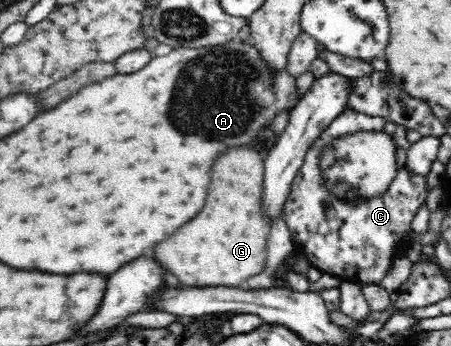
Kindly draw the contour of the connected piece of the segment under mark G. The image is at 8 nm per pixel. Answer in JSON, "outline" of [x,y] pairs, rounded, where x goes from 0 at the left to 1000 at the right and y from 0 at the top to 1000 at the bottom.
{"outline":[[[543,422],[499,436],[472,483],[450,610],[388,679],[344,714],[339,734],[406,829],[537,829],[543,806],[588,777],[601,639],[585,604],[585,462]]]}

